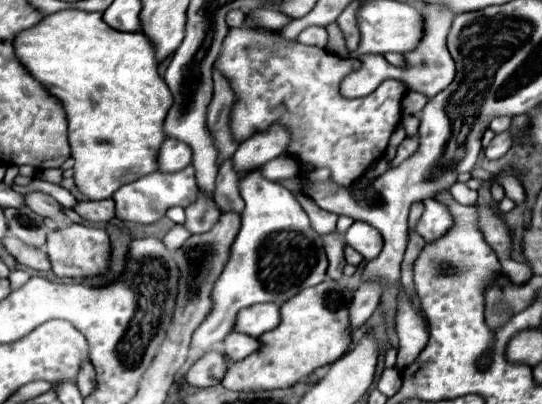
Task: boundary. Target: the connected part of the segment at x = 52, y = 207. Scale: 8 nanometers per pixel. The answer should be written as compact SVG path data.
M34 192L34 194L26 194L26 204L40 216L44 218L54 218L62 224L68 224L68 218L62 210L62 204L56 202L52 196L48 194L40 194L40 192Z

